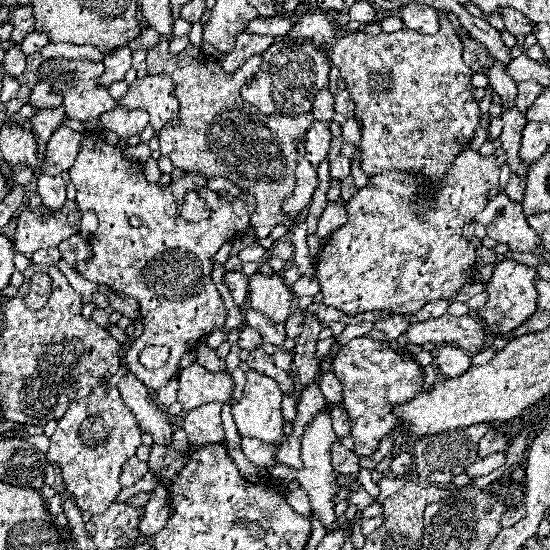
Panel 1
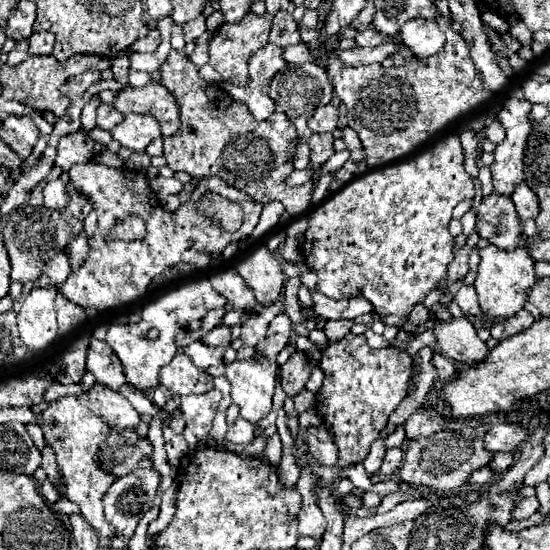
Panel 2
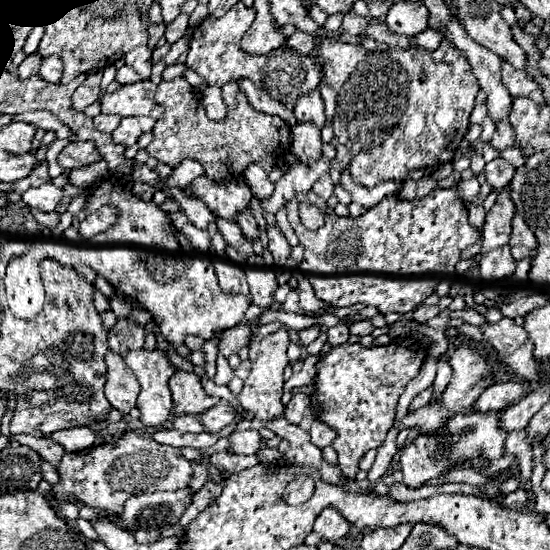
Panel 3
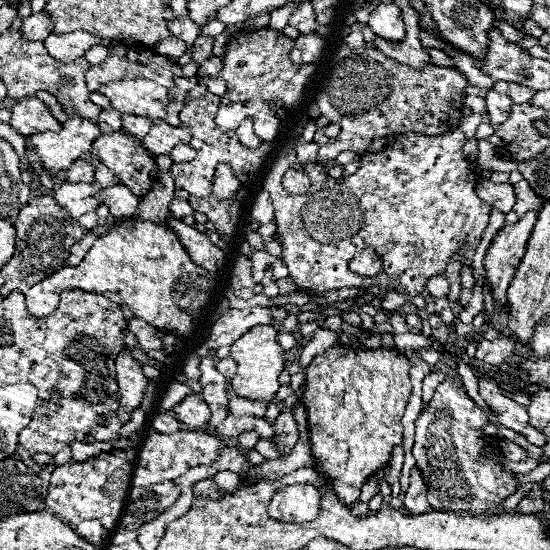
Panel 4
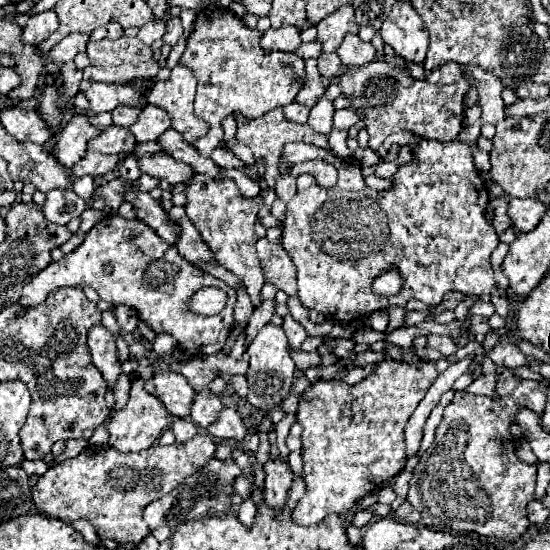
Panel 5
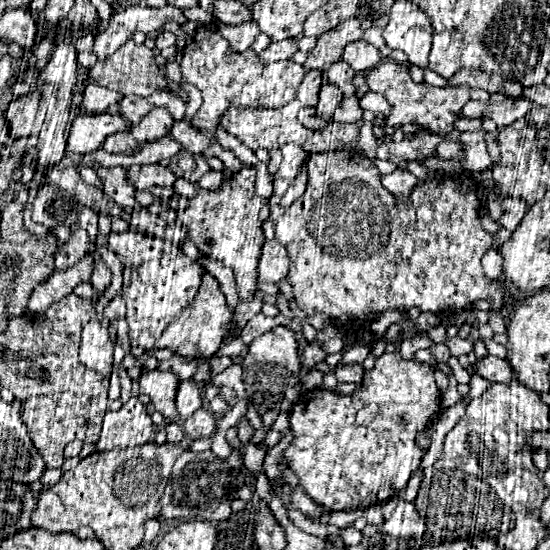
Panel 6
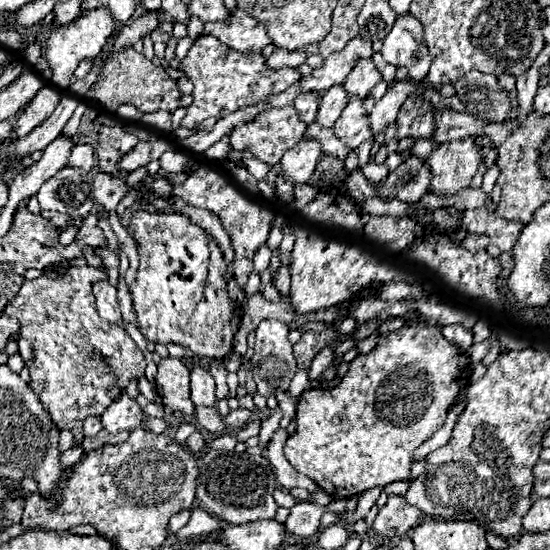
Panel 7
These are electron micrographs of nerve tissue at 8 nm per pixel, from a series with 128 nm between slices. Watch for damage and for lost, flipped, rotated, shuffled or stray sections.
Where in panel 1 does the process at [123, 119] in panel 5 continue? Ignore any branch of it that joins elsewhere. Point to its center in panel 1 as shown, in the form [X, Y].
[78, 82]

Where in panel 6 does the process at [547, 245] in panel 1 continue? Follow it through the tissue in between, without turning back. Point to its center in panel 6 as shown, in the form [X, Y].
[513, 211]

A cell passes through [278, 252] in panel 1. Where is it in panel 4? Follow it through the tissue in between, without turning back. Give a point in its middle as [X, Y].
[261, 210]

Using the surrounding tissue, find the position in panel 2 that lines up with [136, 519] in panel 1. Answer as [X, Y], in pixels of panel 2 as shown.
[132, 503]

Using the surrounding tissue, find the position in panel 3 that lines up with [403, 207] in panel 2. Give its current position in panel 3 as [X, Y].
[401, 249]

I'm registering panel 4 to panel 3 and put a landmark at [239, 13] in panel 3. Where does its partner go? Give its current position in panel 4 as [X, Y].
[280, 31]

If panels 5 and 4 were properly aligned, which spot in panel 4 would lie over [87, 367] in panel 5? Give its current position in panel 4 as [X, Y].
[105, 376]

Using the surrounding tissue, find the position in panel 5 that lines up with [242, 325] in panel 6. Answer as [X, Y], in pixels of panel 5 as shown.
[244, 324]

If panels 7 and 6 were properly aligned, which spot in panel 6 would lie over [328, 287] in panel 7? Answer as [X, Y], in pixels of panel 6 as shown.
[332, 302]

